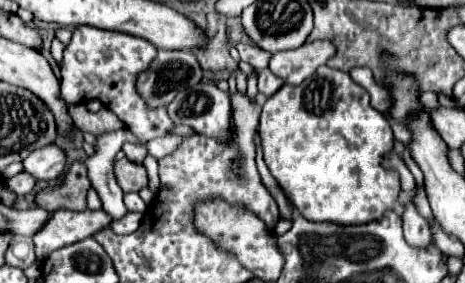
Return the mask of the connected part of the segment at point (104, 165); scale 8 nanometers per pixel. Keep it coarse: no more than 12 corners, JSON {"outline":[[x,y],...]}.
{"outline":[[126,128],[96,136],[86,156],[88,178],[114,220],[126,214],[114,176],[124,142],[140,144]]}

